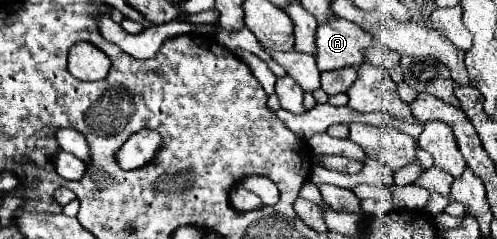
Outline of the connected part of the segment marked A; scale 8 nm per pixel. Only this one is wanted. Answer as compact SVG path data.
M331 17L317 25L315 33L315 59L319 71L333 71L349 65L363 63L363 49L379 45L375 37L355 23Z

